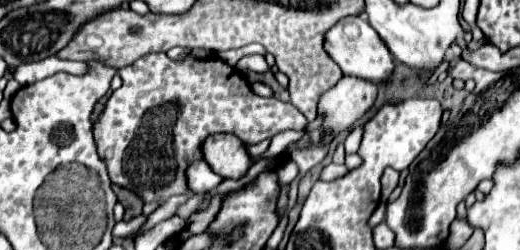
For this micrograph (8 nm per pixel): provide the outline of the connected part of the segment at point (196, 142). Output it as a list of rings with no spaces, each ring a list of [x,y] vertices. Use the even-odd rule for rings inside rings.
[[[163,52],[147,54],[139,58],[133,66],[121,68],[119,76],[123,80],[121,88],[113,92],[109,104],[93,124],[97,154],[105,162],[111,182],[121,188],[135,190],[147,204],[157,202],[159,206],[163,206],[171,196],[181,196],[181,194],[187,196],[187,202],[181,204],[175,212],[175,216],[183,220],[187,220],[193,212],[199,212],[199,208],[207,198],[207,192],[199,194],[187,186],[185,170],[191,162],[203,160],[203,142],[211,134],[229,132],[235,134],[243,144],[259,144],[261,140],[273,138],[279,132],[285,130],[303,132],[307,128],[307,118],[291,102],[257,96],[251,90],[249,82],[241,78],[241,74],[237,74],[235,68],[231,68],[227,62],[219,58],[171,60]]]

